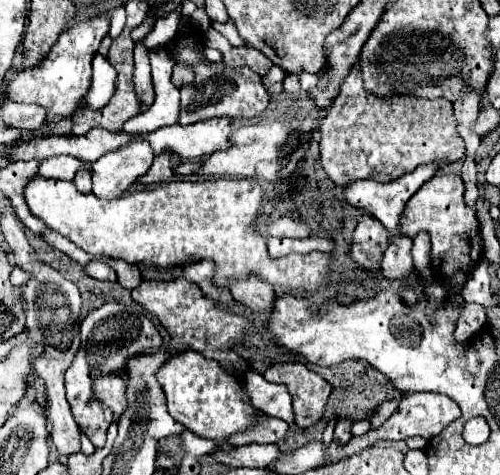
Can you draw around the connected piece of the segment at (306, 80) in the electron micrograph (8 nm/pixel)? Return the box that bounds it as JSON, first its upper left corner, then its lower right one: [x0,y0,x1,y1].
[300,67,326,92]

